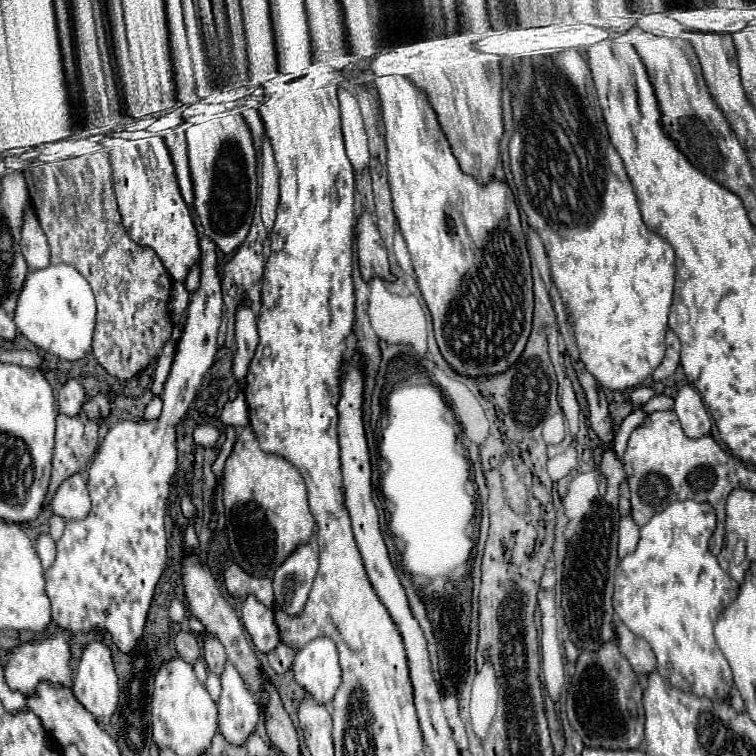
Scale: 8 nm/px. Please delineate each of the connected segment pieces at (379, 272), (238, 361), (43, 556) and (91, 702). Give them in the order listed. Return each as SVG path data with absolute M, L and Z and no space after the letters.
M362 212L356 222L356 246L358 246L360 272L364 280L370 280L374 276L384 280L394 280L388 270L386 246L368 212Z
M240 302L238 310L236 310L236 342L238 342L238 350L234 356L232 370L240 382L240 388L244 388L244 376L246 376L248 364L254 356L254 350L258 346L256 316L244 302Z
M40 534L36 540L36 554L44 568L50 568L56 558L56 544L48 534Z
M90 642L84 648L78 672L74 676L72 692L74 692L76 700L98 720L98 724L110 722L110 718L116 710L116 704L118 704L118 678L114 672L114 664L112 664L108 646L104 646L102 642Z

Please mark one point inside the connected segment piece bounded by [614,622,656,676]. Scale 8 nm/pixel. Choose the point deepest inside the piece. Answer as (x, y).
(639, 654)

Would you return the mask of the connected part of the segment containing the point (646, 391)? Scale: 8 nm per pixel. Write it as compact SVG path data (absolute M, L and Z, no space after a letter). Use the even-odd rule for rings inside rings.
M638 386L638 388L630 394L630 402L636 404L636 406L642 406L642 404L646 404L654 394L656 394L654 388L650 388L650 386Z

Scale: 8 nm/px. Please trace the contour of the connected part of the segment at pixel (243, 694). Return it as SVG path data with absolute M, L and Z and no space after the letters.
M226 662L226 668L220 674L220 682L222 682L222 694L218 700L220 732L230 744L238 746L244 744L246 738L254 732L260 706L258 700L254 700L254 694L246 688L234 664Z

